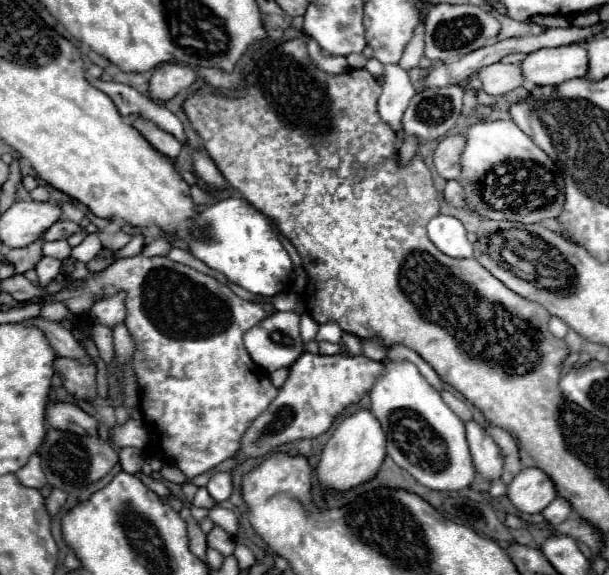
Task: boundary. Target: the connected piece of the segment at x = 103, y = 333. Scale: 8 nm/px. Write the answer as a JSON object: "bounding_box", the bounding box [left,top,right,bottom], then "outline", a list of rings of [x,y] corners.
{"bounding_box":[91,324,115,362],"outline":[[[97,324],[97,326],[93,328],[93,336],[91,336],[91,338],[93,338],[93,342],[95,342],[97,350],[99,350],[101,360],[103,360],[103,362],[109,362],[109,360],[115,356],[115,350],[113,350],[112,330],[109,330],[107,326]]]}

